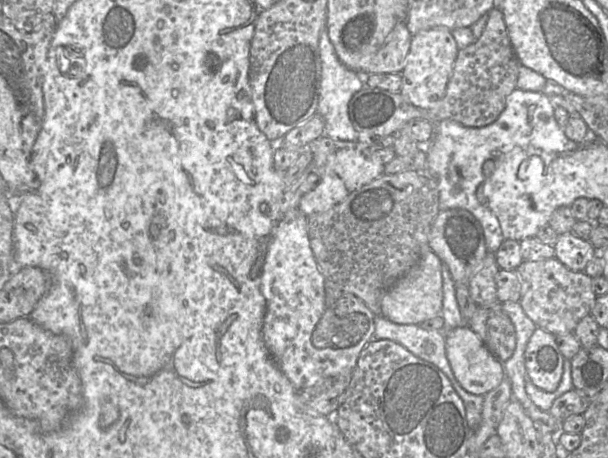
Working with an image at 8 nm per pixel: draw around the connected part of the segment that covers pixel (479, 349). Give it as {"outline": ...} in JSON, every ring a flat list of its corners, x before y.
{"outline":[[461,325,446,335,446,355,456,380,471,394,484,396,505,378,504,362,487,349,468,325]]}

